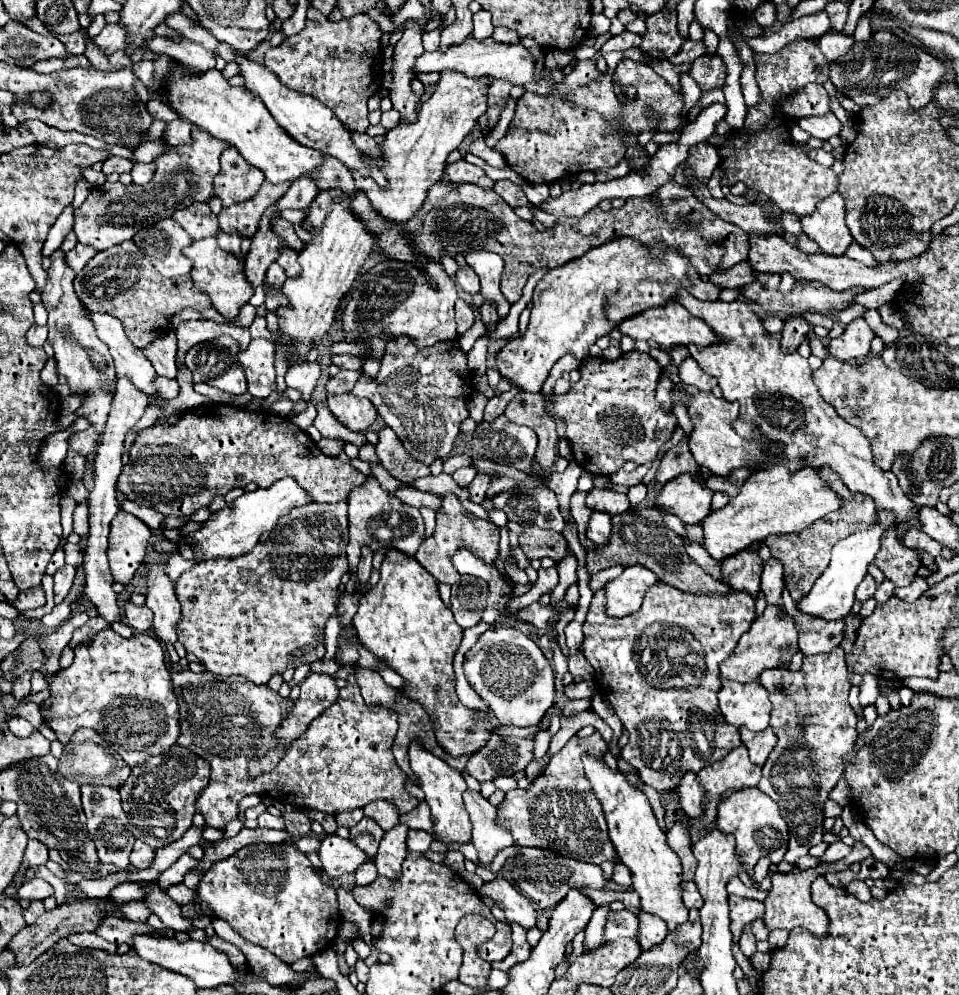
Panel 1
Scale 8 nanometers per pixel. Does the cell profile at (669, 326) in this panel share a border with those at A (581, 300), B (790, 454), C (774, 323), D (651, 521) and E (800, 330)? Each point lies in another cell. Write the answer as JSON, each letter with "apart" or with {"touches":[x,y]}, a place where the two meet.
{"A":{"touches":[643,311]},"B":{"touches":[703,320]},"C":"apart","D":"apart","E":"apart"}

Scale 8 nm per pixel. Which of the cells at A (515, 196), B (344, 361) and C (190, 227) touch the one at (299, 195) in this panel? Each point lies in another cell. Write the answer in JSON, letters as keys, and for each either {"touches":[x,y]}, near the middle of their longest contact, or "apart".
{"A":"apart","B":"apart","C":"apart"}

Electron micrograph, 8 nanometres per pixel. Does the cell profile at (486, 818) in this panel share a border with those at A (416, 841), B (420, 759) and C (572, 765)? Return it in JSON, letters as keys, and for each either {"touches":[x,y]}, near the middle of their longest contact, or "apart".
{"A":"apart","B":{"touches":[468,815]},"C":{"touches":[504,827]}}

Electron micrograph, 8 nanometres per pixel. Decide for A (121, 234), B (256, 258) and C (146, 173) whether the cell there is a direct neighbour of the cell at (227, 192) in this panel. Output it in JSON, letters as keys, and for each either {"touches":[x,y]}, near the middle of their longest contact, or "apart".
{"A":{"touches":[218,172]},"B":"apart","C":"apart"}

